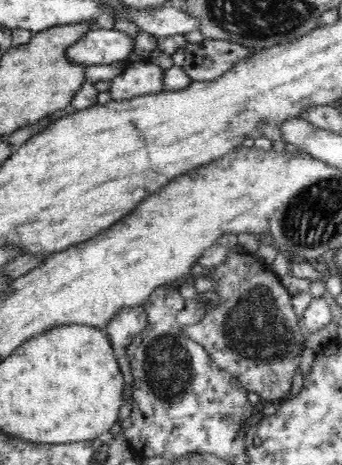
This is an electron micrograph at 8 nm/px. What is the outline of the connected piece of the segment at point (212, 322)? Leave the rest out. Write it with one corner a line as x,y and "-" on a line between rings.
242,247
209,276
217,283
213,289
220,295
220,305
210,309
197,324
184,327
184,334
200,344
244,390
257,393
263,403
278,404
289,396
298,364
310,353
306,347
302,350
304,334
290,293
258,253
248,254

